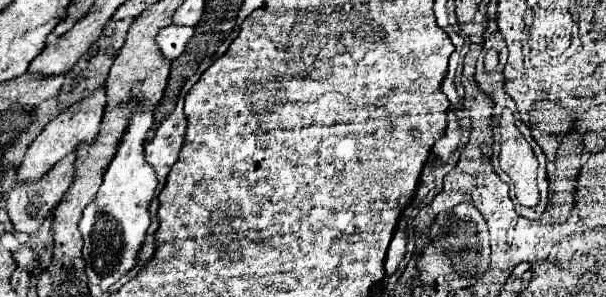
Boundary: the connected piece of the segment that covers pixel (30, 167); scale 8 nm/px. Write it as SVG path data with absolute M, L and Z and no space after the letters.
M100 88L100 92L94 92L92 96L84 98L80 104L74 104L72 108L68 108L66 112L62 112L56 120L52 120L42 134L30 144L20 168L16 170L16 180L24 182L24 184L34 184L38 180L42 180L42 176L58 162L62 160L66 154L76 152L80 144L92 144L98 130L100 130L100 120L104 114L104 104L106 104L106 94L104 88Z

